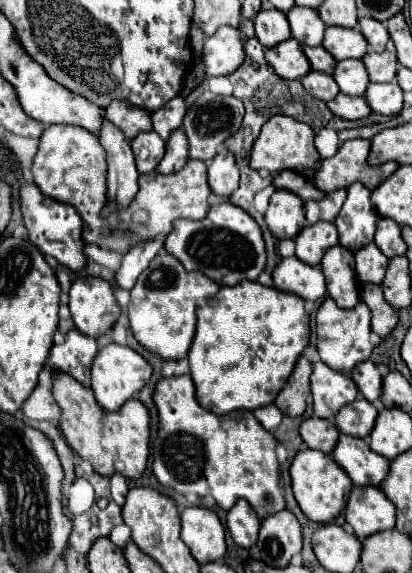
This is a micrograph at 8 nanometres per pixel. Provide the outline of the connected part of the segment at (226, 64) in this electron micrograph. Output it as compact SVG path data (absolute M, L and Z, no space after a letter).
M219 28L203 42L201 60L205 66L207 80L215 76L229 76L241 66L243 58L243 42L239 38L237 28Z

